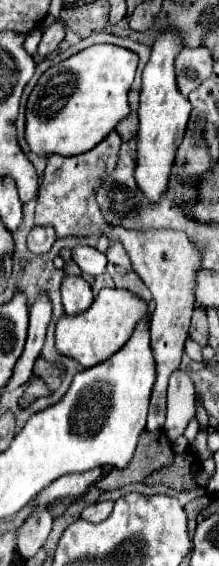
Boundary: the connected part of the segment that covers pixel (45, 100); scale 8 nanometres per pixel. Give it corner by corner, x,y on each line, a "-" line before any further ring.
93,45
61,61
59,65
53,65
51,69
47,69
37,81
27,101
25,139
31,151
43,157
53,155
53,153
55,155
79,155
79,153
93,149
99,141
103,141
117,127
117,123
123,121
129,113
127,95
129,95
129,89
131,89
135,71
137,71
137,61
139,61
137,53
125,47

